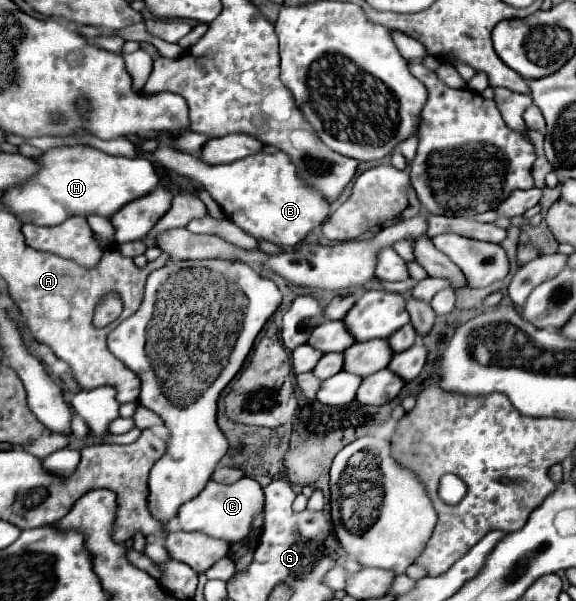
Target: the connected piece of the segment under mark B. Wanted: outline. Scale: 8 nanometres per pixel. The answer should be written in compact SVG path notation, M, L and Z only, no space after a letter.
M161 142L155 154L143 152L143 156L151 162L161 162L167 170L175 170L177 174L203 184L213 196L213 200L221 206L227 220L243 228L253 238L265 238L273 244L299 244L313 228L323 224L323 220L331 212L329 202L325 202L325 198L319 196L319 192L307 188L303 180L299 180L299 176L295 174L295 166L283 152L257 152L231 164L209 166L203 164L197 156L181 154L169 148L165 142Z

